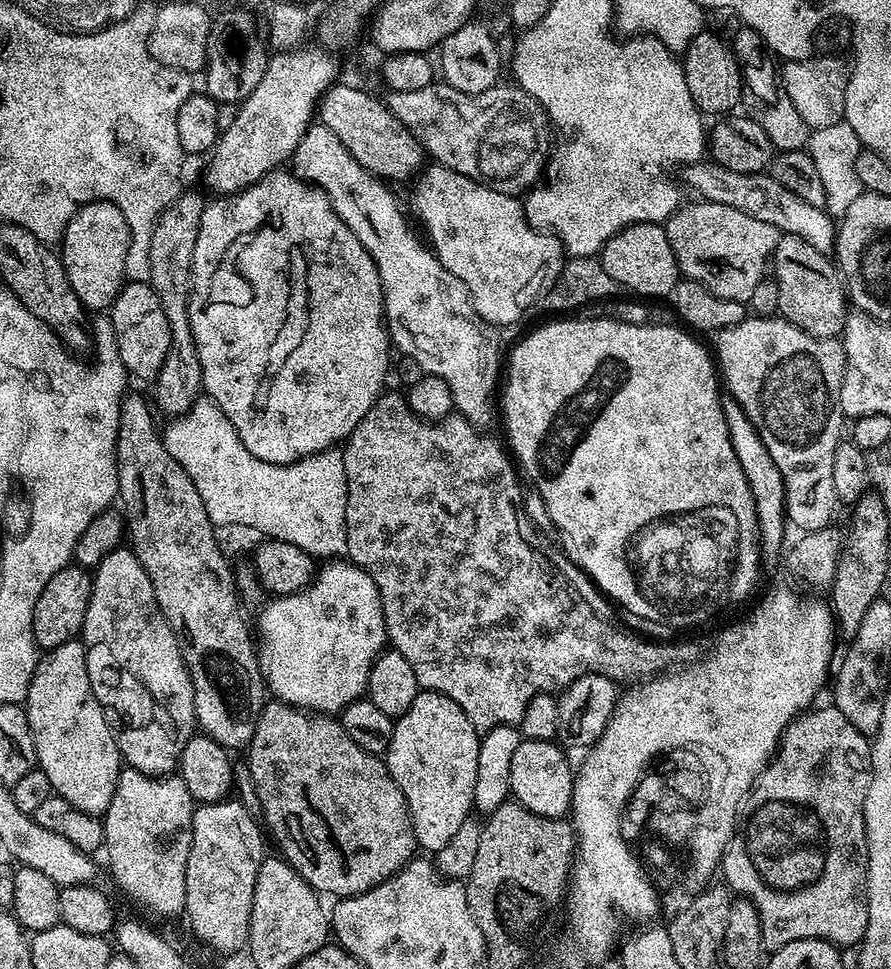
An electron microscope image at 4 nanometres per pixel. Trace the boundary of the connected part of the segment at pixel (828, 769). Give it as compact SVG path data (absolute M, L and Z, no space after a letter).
M835 706L819 708L801 715L789 724L776 755L772 757L763 774L757 778L756 783L752 785L751 792L746 797L746 804L756 809L749 814L745 824L743 821L742 827L728 843L722 861L723 883L737 897L749 900L758 910L758 918L762 922L762 942L769 953L776 952L782 946L799 940L827 940L828 943L837 946L856 946L864 939L864 931L868 925L868 905L862 895L864 882L868 878L868 843L866 842L864 803L872 781L872 746L869 737L854 730L854 726L846 722L846 718Z

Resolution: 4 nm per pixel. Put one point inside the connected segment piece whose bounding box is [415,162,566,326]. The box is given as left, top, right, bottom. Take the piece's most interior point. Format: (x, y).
(482, 236)

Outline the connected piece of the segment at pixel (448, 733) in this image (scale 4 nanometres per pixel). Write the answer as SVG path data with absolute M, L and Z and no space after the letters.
M422 690L416 695L416 700L410 702L410 710L398 717L394 723L394 734L386 753L386 763L392 773L394 782L402 790L406 798L406 806L410 810L410 818L414 826L417 845L424 848L425 853L435 854L458 834L466 814L473 811L472 777L478 770L479 739L474 738L474 729L470 718L464 716L458 702L443 699L438 692Z

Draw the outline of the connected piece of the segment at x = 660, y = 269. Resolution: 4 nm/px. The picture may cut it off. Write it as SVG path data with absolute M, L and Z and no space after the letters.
M631 224L629 228L624 228L605 242L598 259L606 274L610 274L610 278L614 278L614 282L618 282L621 289L629 288L632 291L629 293L640 298L666 298L682 278L680 267L674 258L674 250L670 250L670 238L658 224Z

